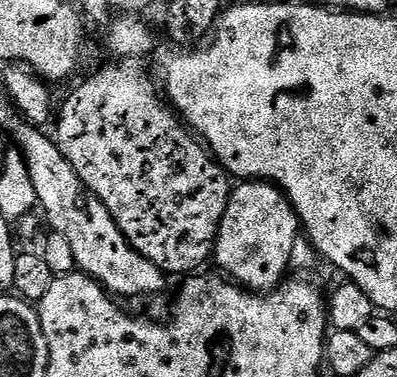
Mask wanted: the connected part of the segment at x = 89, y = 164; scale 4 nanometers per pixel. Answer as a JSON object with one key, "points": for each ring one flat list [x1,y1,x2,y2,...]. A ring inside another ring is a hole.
{"points":[[110,67,99,75,88,76,63,101,56,123,57,119,60,153,76,169,80,181,112,213,120,233,136,253,148,257,152,265,170,277,189,276,211,262,224,209,228,209,231,176,140,68]]}

